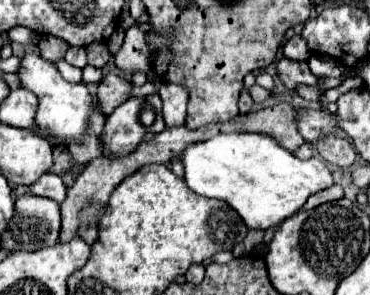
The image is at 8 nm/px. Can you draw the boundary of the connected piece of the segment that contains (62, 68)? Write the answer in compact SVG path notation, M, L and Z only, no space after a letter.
M64 58L56 62L56 68L58 68L58 72L62 74L62 78L68 80L68 82L80 82L80 80L82 80L82 70L76 68L76 66L70 66Z

